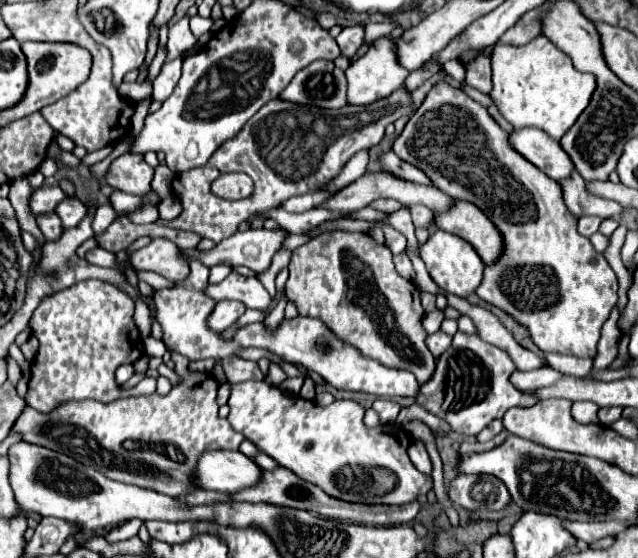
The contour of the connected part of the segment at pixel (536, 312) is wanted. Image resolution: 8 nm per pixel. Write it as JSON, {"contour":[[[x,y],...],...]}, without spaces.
{"contour":[[[440,80],[440,82],[428,92],[428,96],[426,96],[426,100],[422,102],[422,106],[414,112],[414,116],[412,116],[412,118],[408,120],[408,124],[404,126],[402,134],[396,138],[392,150],[394,150],[394,154],[398,154],[398,158],[404,158],[404,162],[410,162],[412,166],[424,170],[424,174],[428,174],[428,178],[432,180],[432,184],[434,184],[436,188],[440,188],[442,192],[446,192],[448,196],[452,196],[454,200],[466,200],[466,202],[472,202],[474,206],[478,206],[478,208],[496,224],[496,228],[502,232],[502,236],[504,236],[504,254],[500,256],[500,260],[498,260],[496,264],[486,266],[486,270],[484,270],[484,280],[482,280],[482,284],[478,286],[476,294],[478,294],[484,302],[488,302],[488,304],[492,304],[492,306],[496,306],[496,308],[508,312],[518,324],[522,324],[522,326],[530,332],[532,342],[534,342],[544,354],[568,354],[568,356],[578,356],[578,358],[594,358],[594,356],[596,356],[596,346],[598,346],[598,340],[600,340],[602,324],[608,320],[612,308],[618,301],[619,285],[618,280],[616,280],[616,274],[614,274],[614,270],[610,268],[610,264],[606,262],[606,258],[604,258],[600,252],[594,250],[594,246],[590,244],[588,238],[584,238],[584,236],[580,236],[580,234],[576,232],[576,228],[574,228],[574,220],[576,220],[576,218],[574,218],[574,216],[568,212],[568,208],[564,206],[564,194],[560,192],[560,184],[558,184],[556,180],[552,180],[552,178],[540,174],[540,170],[536,170],[536,166],[532,166],[522,154],[518,154],[518,152],[512,148],[512,144],[508,144],[508,132],[504,132],[504,130],[498,126],[498,122],[488,114],[488,110],[486,110],[484,106],[480,106],[478,102],[474,102],[474,100],[472,100],[470,96],[466,96],[460,88],[446,84],[444,80]]]}

